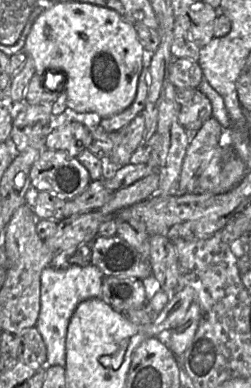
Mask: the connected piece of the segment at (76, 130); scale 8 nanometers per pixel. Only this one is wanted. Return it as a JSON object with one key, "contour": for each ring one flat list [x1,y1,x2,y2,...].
{"contour":[[69,122,53,129,47,136,45,149,63,151,77,157,85,149,89,149,91,131,80,122]]}

